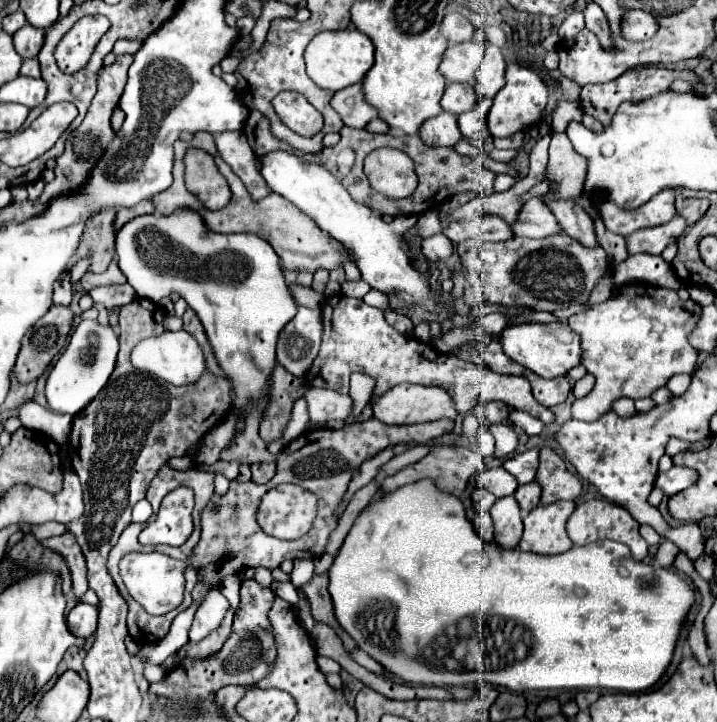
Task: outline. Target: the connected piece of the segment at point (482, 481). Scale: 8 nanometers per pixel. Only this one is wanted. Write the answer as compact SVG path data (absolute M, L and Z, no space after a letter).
M503 467L487 469L485 473L481 473L477 485L479 485L481 489L487 489L489 493L493 493L497 499L499 499L499 497L513 495L515 489L519 487L517 479L515 479L511 473L507 473Z

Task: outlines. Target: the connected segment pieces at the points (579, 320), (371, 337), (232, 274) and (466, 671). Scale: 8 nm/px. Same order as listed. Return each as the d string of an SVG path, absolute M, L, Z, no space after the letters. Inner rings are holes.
M641 281L625 283L623 289L611 295L607 301L597 303L583 313L571 315L569 325L583 337L585 347L595 347L595 357L585 357L585 369L595 377L595 387L587 397L577 399L573 403L573 417L581 421L595 421L603 413L607 413L611 409L611 403L619 397L649 397L655 389L663 387L673 375L695 373L699 351L693 349L691 343L687 343L687 337L691 335L691 329L695 329L695 325L699 323L699 317L701 305L693 301L681 301L675 289L655 287Z
M331 295L325 297L321 305L323 317L323 341L319 355L307 375L309 383L315 383L317 377L327 381L327 387L339 393L349 391L349 375L353 371L367 373L377 381L375 395L389 391L399 383L419 383L419 385L435 385L443 387L451 393L455 407L459 413L467 413L479 405L479 399L485 401L503 401L505 405L525 411L545 425L553 423L555 415L551 409L539 405L531 393L531 385L525 377L515 375L499 375L487 367L481 367L471 361L463 361L457 355L445 355L435 351L431 345L417 341L415 337L407 337L395 331L383 317L383 313L363 299L353 299L347 295Z
M175 209L175 213L171 215L161 215L161 213L139 215L127 221L117 231L115 245L117 245L119 269L123 271L127 283L137 291L139 297L159 303L163 297L169 297L169 293L177 293L187 301L187 305L197 313L199 321L203 321L215 359L223 369L223 373L227 375L227 379L231 381L233 407L231 413L227 413L227 421L211 429L201 439L195 451L195 461L199 465L213 465L215 461L219 461L221 451L235 441L237 425L245 419L247 407L263 399L269 399L271 373L277 365L275 359L277 337L279 331L285 327L285 323L289 323L295 317L299 307L291 289L285 283L283 271L279 267L279 257L267 241L251 233L235 233L235 235L211 233L211 229L203 225L203 217L199 217L199 213L193 209Z
M415 481L415 485L403 485L395 493L385 493L377 501L369 503L355 519L347 533L333 565L329 567L329 593L335 605L335 617L343 629L357 641L357 645L375 657L397 681L409 685L467 685L473 681L489 681L493 685L507 687L509 691L531 689L613 689L625 693L639 693L653 687L673 659L681 627L695 605L695 587L685 581L677 571L645 565L635 561L627 545L617 541L595 541L591 545L573 547L563 555L537 555L519 549L501 549L495 543L485 543L477 537L473 525L465 517L463 503L451 493L439 493L431 481ZM481 615L491 619L487 625L475 629L471 617Z

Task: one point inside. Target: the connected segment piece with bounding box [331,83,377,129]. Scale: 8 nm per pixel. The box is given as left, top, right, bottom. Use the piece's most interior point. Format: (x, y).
(349, 103)

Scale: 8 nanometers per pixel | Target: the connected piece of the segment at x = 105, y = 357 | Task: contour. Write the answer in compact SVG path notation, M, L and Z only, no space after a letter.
M81 321L75 327L65 353L59 357L59 361L53 365L47 377L45 395L53 411L75 415L93 401L95 393L103 389L109 375L113 373L119 351L119 345L115 343L113 337L115 337L113 331L109 327L101 327L97 321Z

